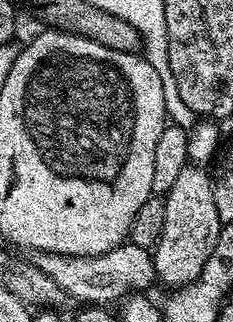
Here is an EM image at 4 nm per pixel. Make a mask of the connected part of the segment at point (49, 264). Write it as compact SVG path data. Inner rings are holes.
M123 242L120 246L108 250L99 256L65 256L55 252L40 252L33 257L32 262L60 290L64 290L67 297L72 300L83 300L81 303L86 306L106 306L133 292L147 291L152 282L155 283L157 276L153 255L149 249L136 246L129 242Z

